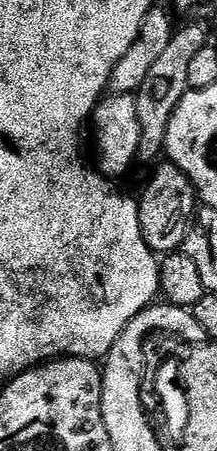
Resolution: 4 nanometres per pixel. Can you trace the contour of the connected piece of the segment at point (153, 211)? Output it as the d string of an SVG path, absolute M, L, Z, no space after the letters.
M168 161L161 162L156 164L158 167L154 169L145 192L139 195L137 204L143 241L158 257L180 252L184 248L185 238L190 233L195 212L199 207L197 190L193 188L192 181L185 176L183 169Z

